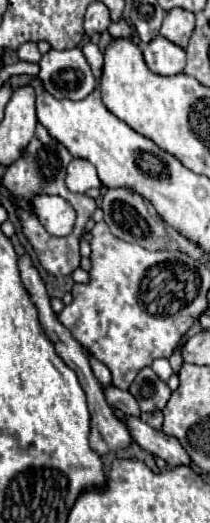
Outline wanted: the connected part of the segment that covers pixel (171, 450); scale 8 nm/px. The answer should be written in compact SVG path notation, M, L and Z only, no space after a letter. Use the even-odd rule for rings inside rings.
M125 416L125 426L131 434L131 438L149 454L163 458L169 466L189 466L191 460L187 456L187 452L183 450L183 446L173 438L167 436L159 430L153 430L151 426L147 426L143 420L135 418L135 416Z

